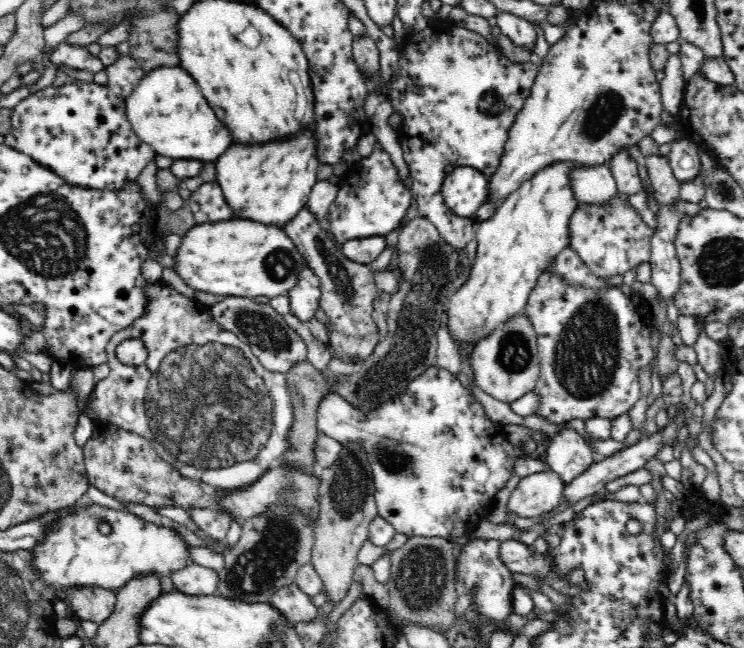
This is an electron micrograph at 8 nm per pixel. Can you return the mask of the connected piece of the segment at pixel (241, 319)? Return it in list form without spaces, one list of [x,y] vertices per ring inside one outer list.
[[[226,297],[224,301],[211,306],[210,312],[216,325],[232,332],[246,343],[266,370],[285,374],[295,364],[307,361],[306,344],[300,335],[292,330],[282,314],[275,311],[268,303],[255,304],[248,297]]]

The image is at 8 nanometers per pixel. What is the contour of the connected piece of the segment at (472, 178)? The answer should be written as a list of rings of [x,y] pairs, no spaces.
[[[472,167],[454,168],[444,178],[441,194],[447,208],[458,217],[478,214],[487,200],[488,176]]]

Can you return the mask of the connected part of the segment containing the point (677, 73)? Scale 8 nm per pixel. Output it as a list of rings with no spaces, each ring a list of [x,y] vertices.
[[[678,54],[670,55],[664,68],[669,76],[659,82],[663,108],[675,117],[683,104],[686,88],[686,83],[682,78],[682,63]]]

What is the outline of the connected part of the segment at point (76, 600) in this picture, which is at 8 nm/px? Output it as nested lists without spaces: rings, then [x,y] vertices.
[[[98,587],[72,589],[66,596],[76,616],[102,624],[114,610],[116,593]]]

